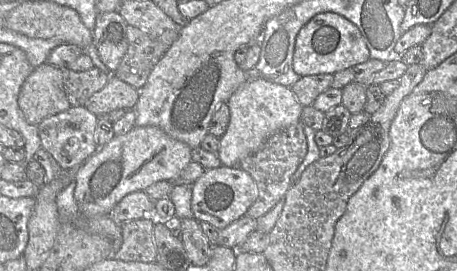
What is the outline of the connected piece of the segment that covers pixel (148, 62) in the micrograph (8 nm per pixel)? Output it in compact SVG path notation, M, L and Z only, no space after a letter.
M131 25L127 26L127 40L127 51L114 75L140 91L169 47Z

